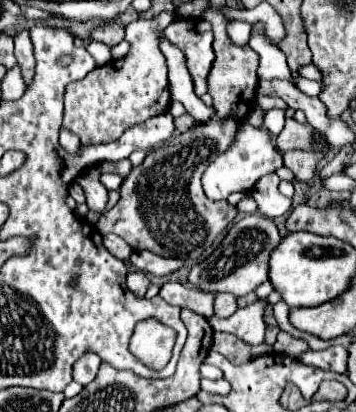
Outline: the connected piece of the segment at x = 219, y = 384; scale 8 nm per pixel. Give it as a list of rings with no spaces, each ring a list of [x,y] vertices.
[[[202,378],[200,381],[201,389],[212,393],[212,394],[219,394],[219,395],[226,395],[230,392],[231,386],[228,381],[225,379],[221,380],[209,380]]]

